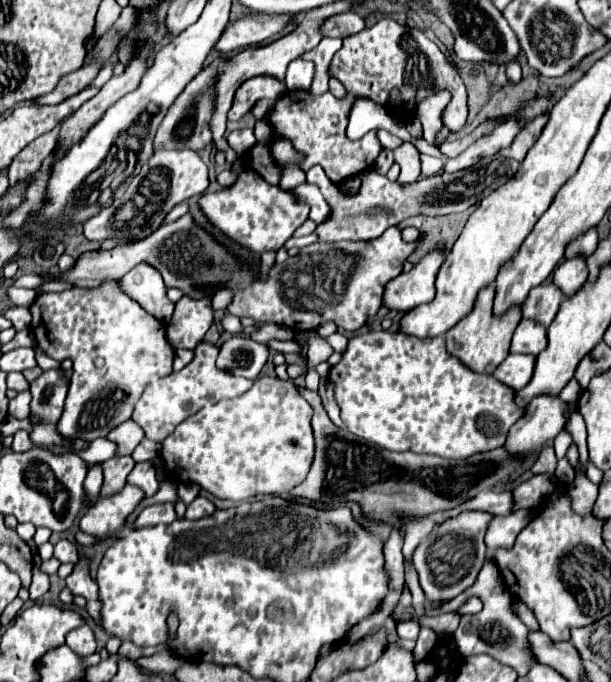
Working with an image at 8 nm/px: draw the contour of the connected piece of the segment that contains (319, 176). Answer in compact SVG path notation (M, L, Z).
M494 155L494 157L486 157L486 161L480 161L478 165L470 167L470 169L464 169L458 173L440 173L434 177L420 177L412 185L390 183L380 173L370 171L370 173L364 173L364 185L360 187L360 191L352 197L344 197L338 191L338 185L334 185L326 177L324 169L316 165L306 173L306 181L318 185L324 199L334 209L334 213L330 215L330 221L326 225L316 227L316 233L320 235L322 241L342 241L342 239L372 241L372 239L380 237L388 227L398 225L400 221L404 221L410 215L462 213L468 207L472 207L474 203L478 203L482 197L486 197L486 193L492 193L494 189L498 189L498 185L504 185L510 177L514 177L518 167L520 167L520 163L516 159Z

